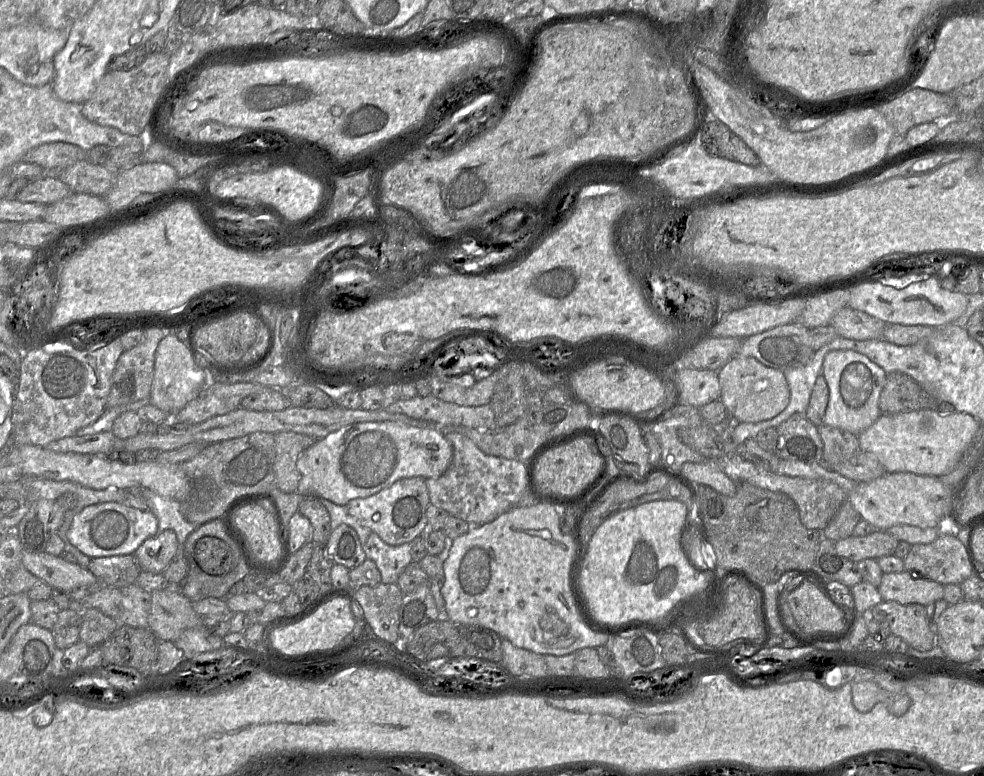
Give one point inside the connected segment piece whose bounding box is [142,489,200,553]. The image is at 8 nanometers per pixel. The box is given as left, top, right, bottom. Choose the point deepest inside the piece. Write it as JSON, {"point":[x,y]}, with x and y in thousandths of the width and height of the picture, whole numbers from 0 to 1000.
{"point":[171,660]}

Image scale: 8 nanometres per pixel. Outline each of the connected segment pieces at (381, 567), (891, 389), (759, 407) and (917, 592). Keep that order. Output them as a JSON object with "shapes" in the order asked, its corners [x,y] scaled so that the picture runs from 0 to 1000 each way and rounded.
{"shapes":[[[[381,686],[376,687],[369,709],[372,719],[381,724],[389,753],[403,753],[409,736],[419,726],[417,700],[395,702]]],[[[915,479],[900,481],[893,510],[895,535],[952,528],[952,518],[930,490]]],[[[747,459],[729,482],[733,500],[731,515],[747,544],[783,541],[802,521],[803,503],[795,478],[779,473],[765,460]]],[[[924,736],[897,738],[892,760],[897,774],[915,778],[942,781],[959,769],[959,754]]]]}

